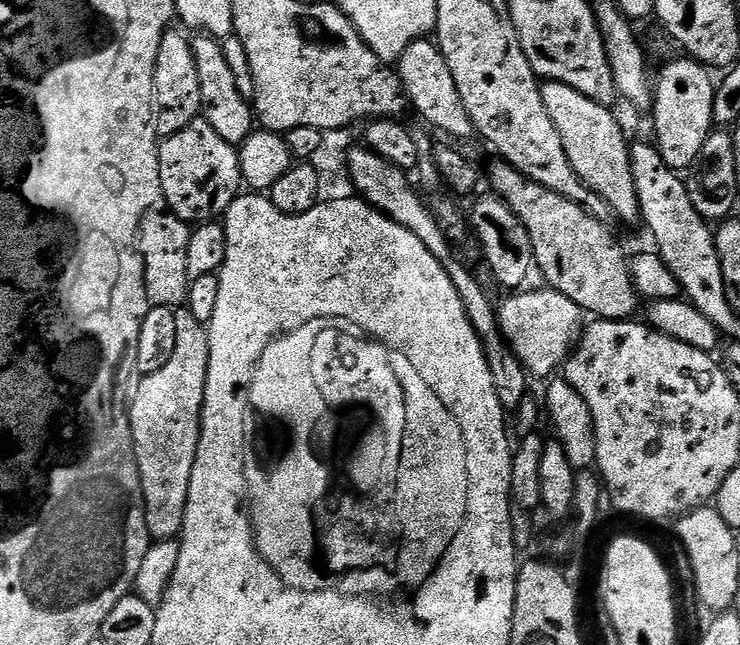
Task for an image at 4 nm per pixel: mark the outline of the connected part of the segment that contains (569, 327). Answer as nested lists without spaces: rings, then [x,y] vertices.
[[[541,287],[541,292],[520,290],[498,308],[500,328],[504,338],[512,346],[516,357],[524,364],[525,369],[533,377],[551,377],[552,371],[559,369],[567,361],[574,345],[582,335],[582,313],[580,307],[561,292],[553,292],[551,288]]]

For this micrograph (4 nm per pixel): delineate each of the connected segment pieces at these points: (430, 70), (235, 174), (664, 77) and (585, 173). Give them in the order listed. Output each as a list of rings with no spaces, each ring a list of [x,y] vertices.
[[[431,39],[416,40],[401,54],[398,75],[404,86],[405,97],[410,101],[411,107],[413,104],[420,111],[419,119],[425,125],[431,126],[437,133],[445,132],[456,140],[468,140],[474,136],[472,120],[466,114],[466,106],[462,106],[458,86],[454,86],[454,74],[450,74],[446,58]]]
[[[203,118],[160,140],[160,177],[168,211],[180,220],[212,222],[223,217],[242,192],[240,153]]]
[[[683,58],[672,60],[654,80],[654,103],[650,117],[656,123],[654,143],[666,166],[677,170],[688,170],[695,165],[706,138],[714,131],[714,98],[716,84],[713,73],[697,60]]]
[[[545,83],[540,93],[558,134],[562,134],[566,158],[570,158],[570,166],[574,166],[578,178],[582,178],[584,185],[611,206],[617,221],[620,219],[632,224],[636,220],[637,223],[641,219],[640,202],[632,173],[630,140],[624,137],[615,111],[602,107],[565,84]]]

